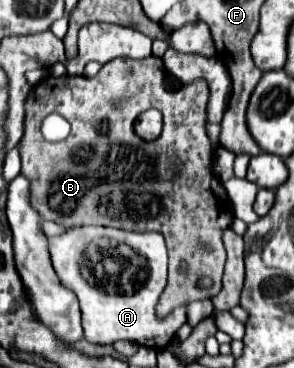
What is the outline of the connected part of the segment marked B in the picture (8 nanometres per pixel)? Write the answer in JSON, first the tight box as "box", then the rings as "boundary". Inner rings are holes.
{"box":[21,56,233,314],"boundary":[[[149,56],[145,60],[131,60],[131,58],[117,58],[117,60],[111,60],[107,62],[95,76],[47,76],[43,78],[31,92],[31,96],[27,98],[25,102],[25,134],[21,138],[21,174],[25,174],[29,180],[31,180],[31,204],[33,208],[41,214],[43,220],[53,220],[57,224],[63,224],[67,228],[73,228],[73,226],[85,226],[85,224],[99,224],[99,226],[113,226],[113,228],[121,228],[121,230],[133,230],[133,232],[159,232],[163,234],[165,242],[167,242],[167,250],[169,250],[169,286],[165,288],[165,294],[161,296],[161,302],[157,306],[157,310],[161,314],[167,314],[169,310],[173,310],[175,306],[183,304],[183,302],[193,302],[193,300],[203,300],[203,298],[213,298],[219,290],[221,290],[221,276],[223,276],[223,266],[225,266],[225,248],[223,248],[223,232],[231,226],[233,222],[233,206],[227,198],[227,192],[221,184],[221,180],[217,176],[213,176],[213,170],[211,170],[211,164],[213,164],[213,156],[215,156],[215,148],[213,148],[213,142],[211,138],[207,136],[207,102],[209,102],[209,86],[203,78],[197,78],[195,82],[191,84],[177,84],[173,82],[171,88],[167,88],[167,82],[169,82],[169,72],[163,64],[161,58],[155,58],[155,56]],[[113,102],[119,102],[119,106],[115,108]],[[151,108],[157,108],[161,114],[163,114],[163,132],[157,140],[153,142],[147,142],[147,140],[141,140],[139,136],[135,136],[135,120],[139,118],[139,114],[143,114],[145,110],[151,110]],[[51,112],[57,112],[61,114],[63,118],[69,120],[71,124],[71,134],[63,140],[63,142],[47,142],[41,134],[41,122],[47,114]],[[203,246],[211,246],[213,252],[205,252]],[[181,266],[187,266],[185,272],[181,272]],[[201,278],[211,278],[213,280],[213,286],[209,288],[201,288],[199,286],[199,280]]]}

